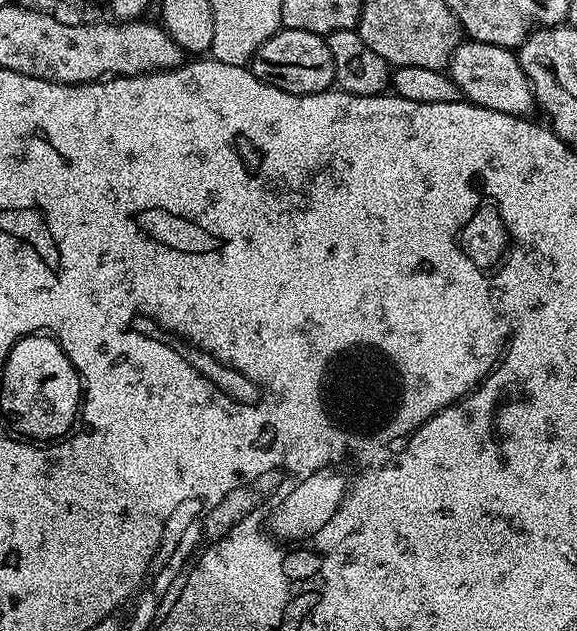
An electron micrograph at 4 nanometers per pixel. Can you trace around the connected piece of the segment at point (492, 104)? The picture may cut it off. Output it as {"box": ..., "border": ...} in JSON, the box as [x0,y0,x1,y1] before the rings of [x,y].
{"box":[446,39,536,117],"border":[[[465,39],[454,50],[446,71],[458,86],[463,99],[486,110],[498,110],[502,114],[527,117],[531,113],[528,111],[536,104],[532,83],[526,78],[520,65],[520,57],[513,49]]]}

